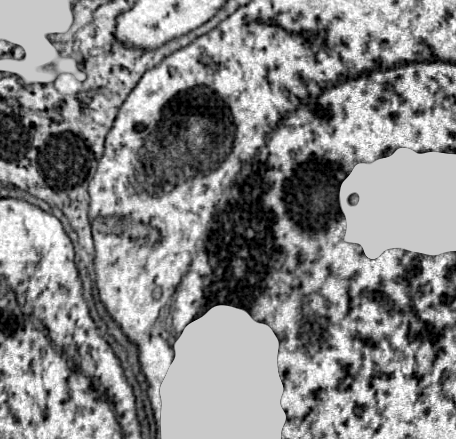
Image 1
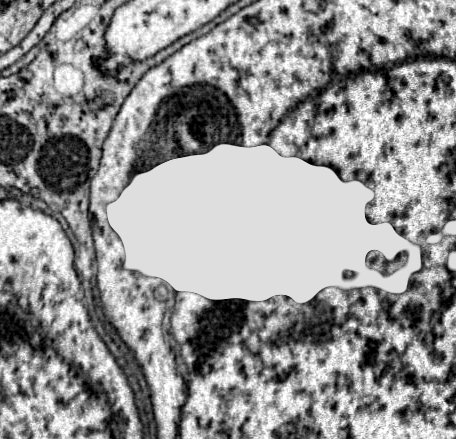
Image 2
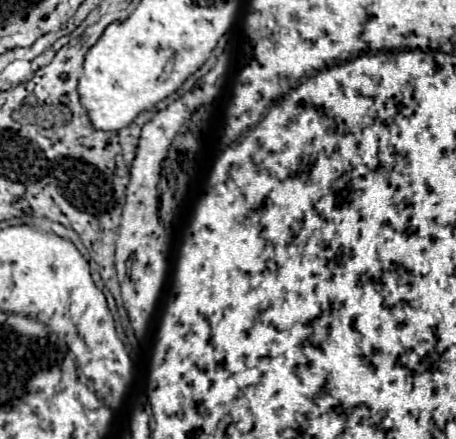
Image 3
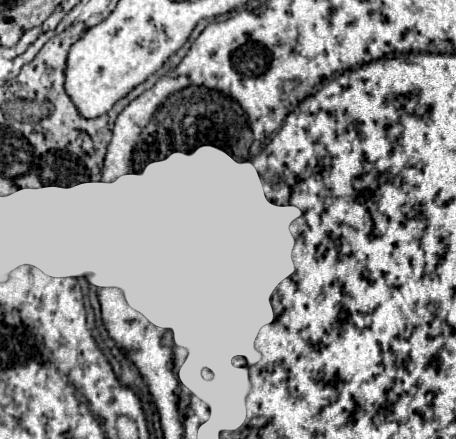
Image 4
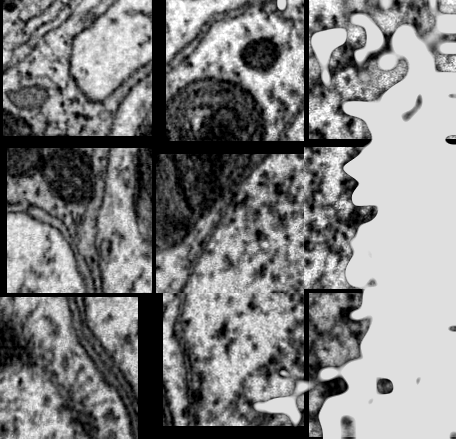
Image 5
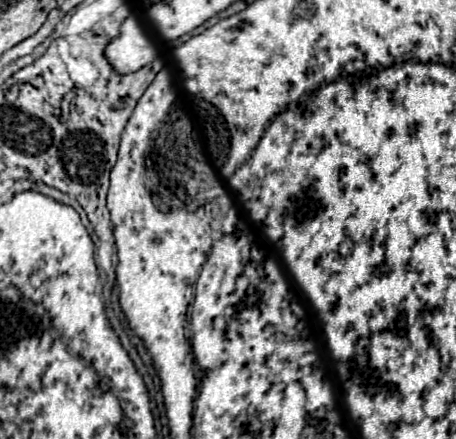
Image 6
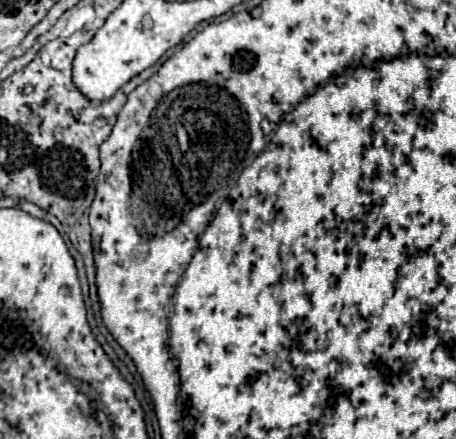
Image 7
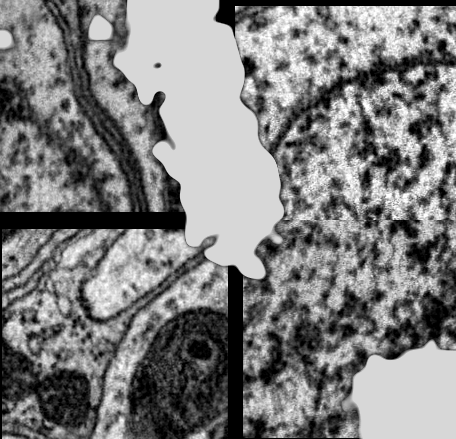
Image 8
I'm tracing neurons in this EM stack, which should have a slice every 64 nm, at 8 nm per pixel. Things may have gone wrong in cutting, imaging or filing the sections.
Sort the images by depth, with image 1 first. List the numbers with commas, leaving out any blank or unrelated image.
1, 2, 6, 8, 7, 5, 4, 3

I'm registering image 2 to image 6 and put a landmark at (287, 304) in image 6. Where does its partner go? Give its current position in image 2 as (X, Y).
(266, 315)

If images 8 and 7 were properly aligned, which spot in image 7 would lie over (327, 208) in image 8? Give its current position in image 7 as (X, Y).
(321, 202)

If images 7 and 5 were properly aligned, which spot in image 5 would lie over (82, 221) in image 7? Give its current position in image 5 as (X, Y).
(88, 222)

